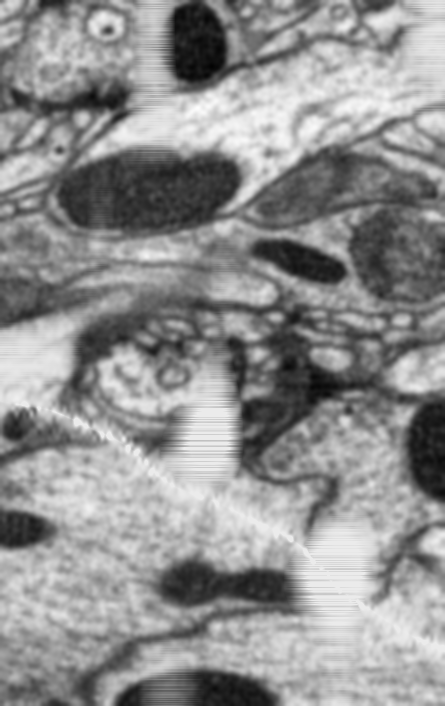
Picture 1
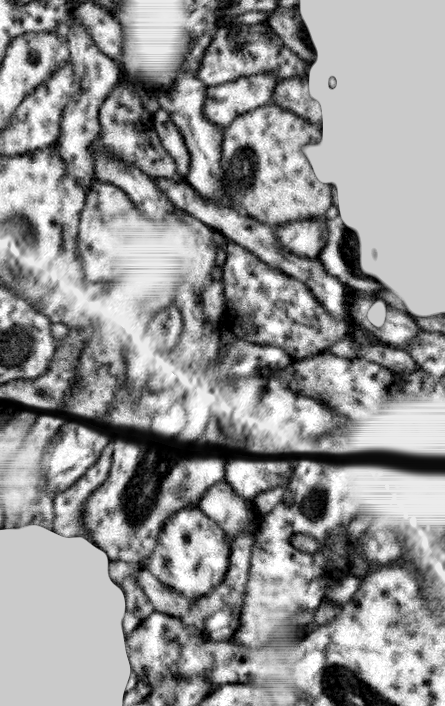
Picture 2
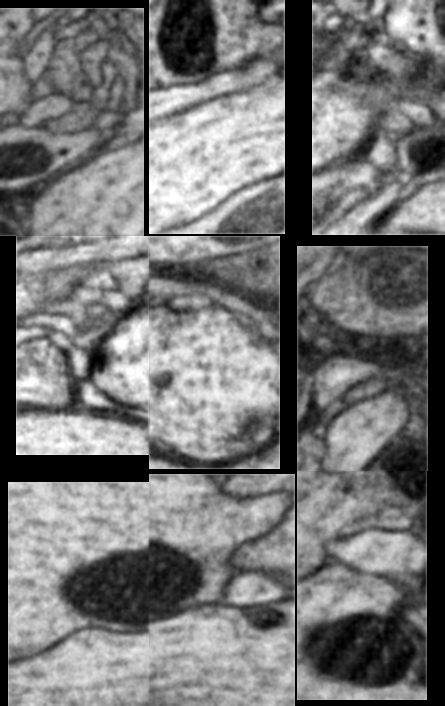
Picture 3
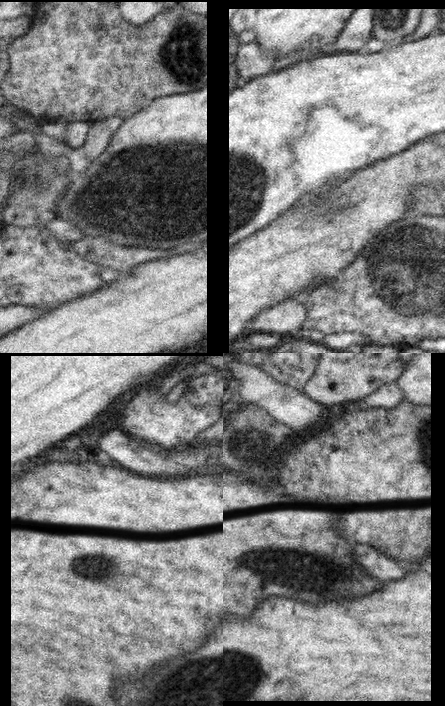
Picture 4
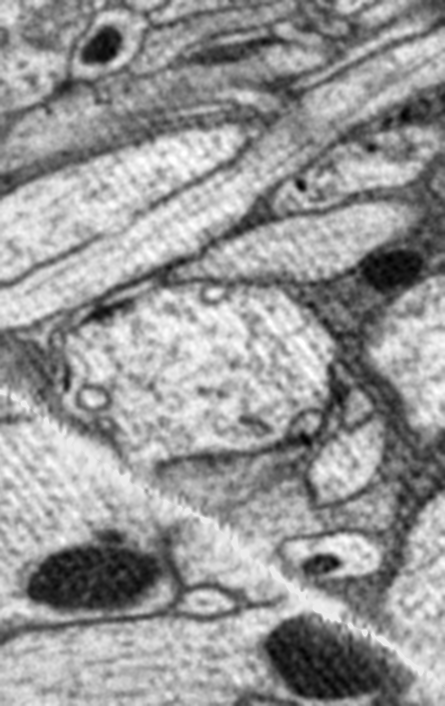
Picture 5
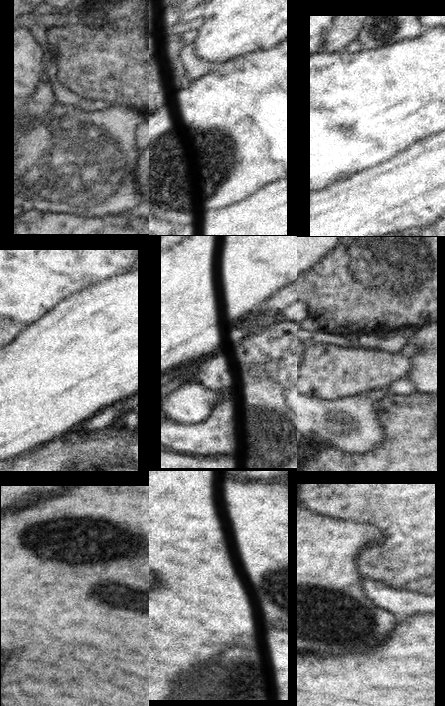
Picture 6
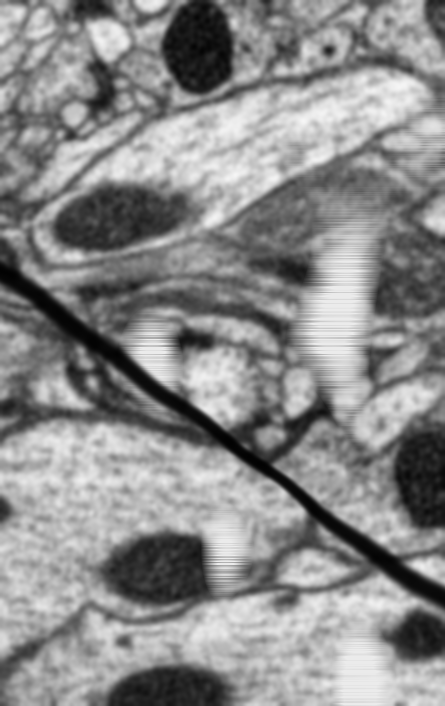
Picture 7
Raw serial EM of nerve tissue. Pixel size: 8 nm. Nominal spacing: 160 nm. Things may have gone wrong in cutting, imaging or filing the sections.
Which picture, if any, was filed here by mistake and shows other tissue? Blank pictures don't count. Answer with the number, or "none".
2

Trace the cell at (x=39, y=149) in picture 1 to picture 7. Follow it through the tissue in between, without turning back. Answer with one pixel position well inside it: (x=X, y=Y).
(x=73, y=157)

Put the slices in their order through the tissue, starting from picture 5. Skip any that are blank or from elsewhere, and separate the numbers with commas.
5, 3, 7, 1, 4, 6

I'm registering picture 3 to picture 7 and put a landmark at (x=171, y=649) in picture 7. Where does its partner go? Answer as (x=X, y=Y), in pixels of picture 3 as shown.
(x=165, y=658)

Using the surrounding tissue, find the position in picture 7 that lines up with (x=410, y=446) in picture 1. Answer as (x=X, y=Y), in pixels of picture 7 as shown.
(x=410, y=465)

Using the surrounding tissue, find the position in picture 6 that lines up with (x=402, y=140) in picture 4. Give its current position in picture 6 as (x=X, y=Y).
(x=392, y=145)

